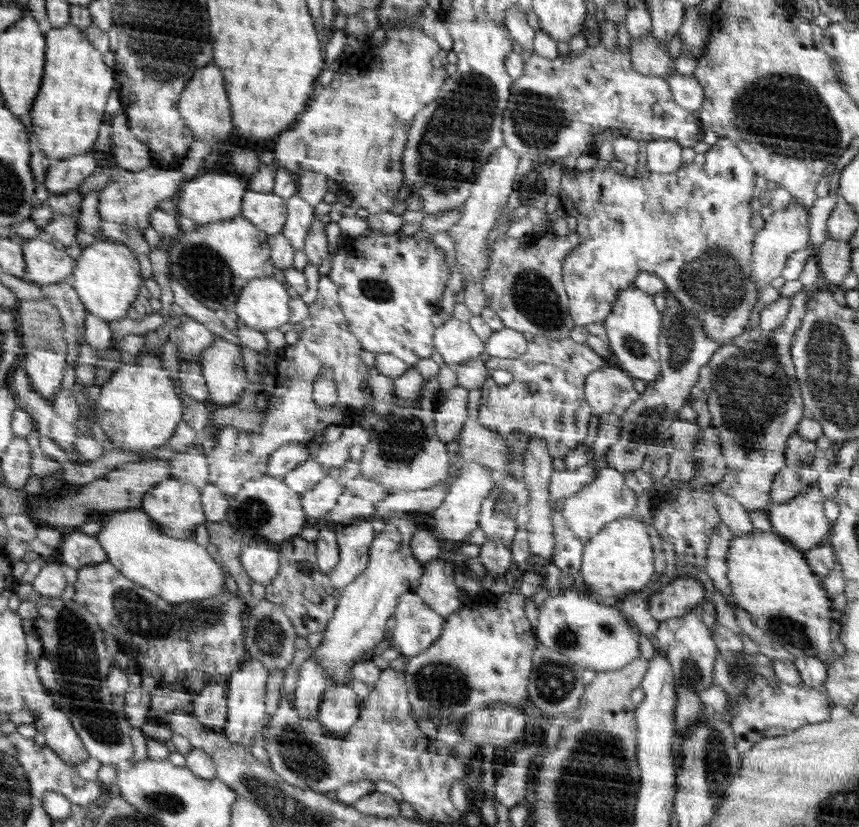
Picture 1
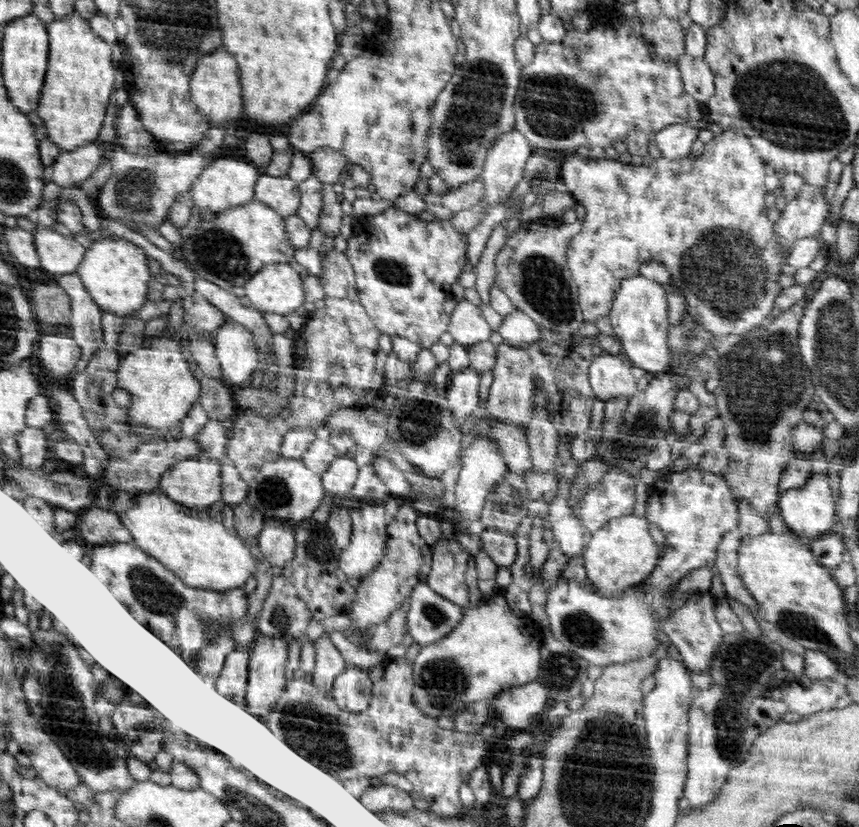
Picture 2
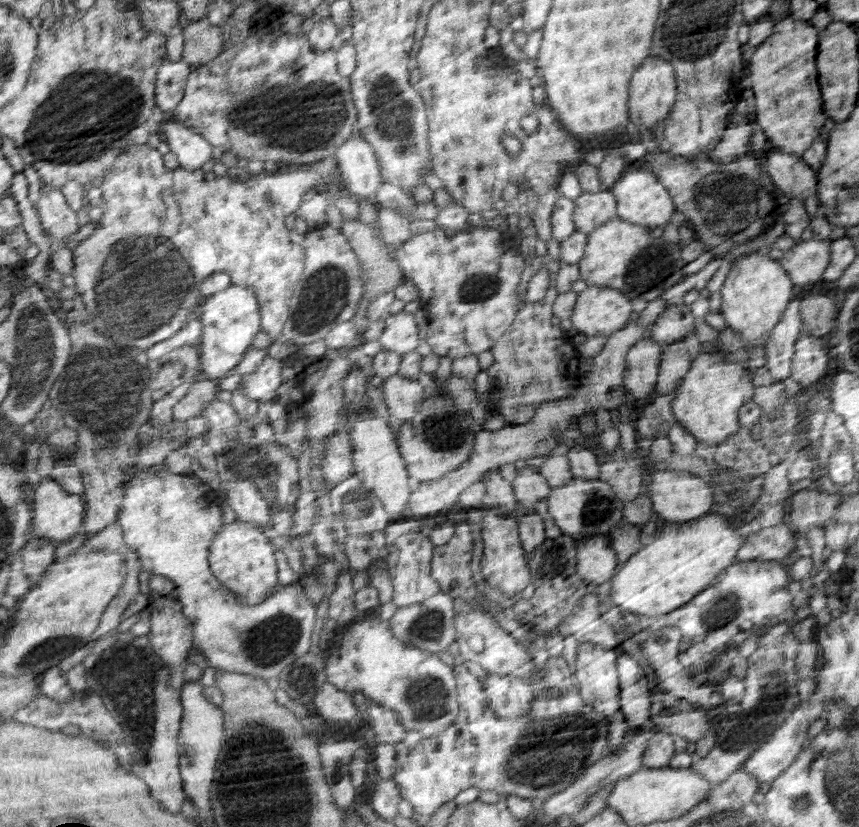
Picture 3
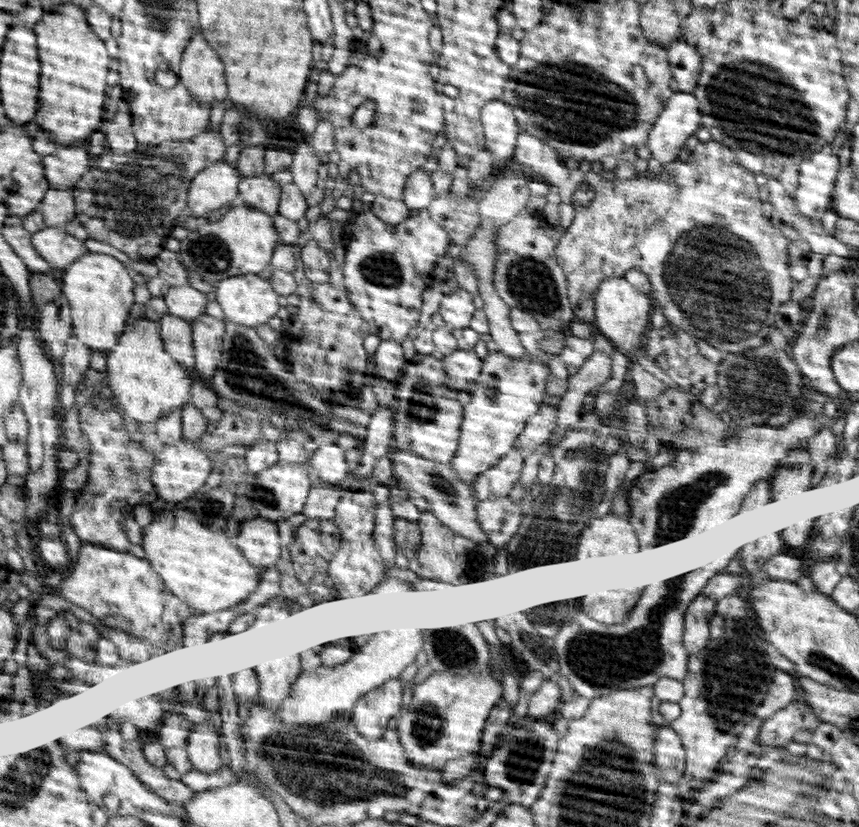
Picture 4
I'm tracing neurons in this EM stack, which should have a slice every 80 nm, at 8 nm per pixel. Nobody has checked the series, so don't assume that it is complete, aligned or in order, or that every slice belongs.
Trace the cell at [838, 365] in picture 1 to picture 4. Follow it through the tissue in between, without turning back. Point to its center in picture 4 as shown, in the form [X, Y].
[832, 324]

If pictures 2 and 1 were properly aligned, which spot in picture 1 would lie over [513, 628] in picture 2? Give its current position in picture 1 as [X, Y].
[507, 635]

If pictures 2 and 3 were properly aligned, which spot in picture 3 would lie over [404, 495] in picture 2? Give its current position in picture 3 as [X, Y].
[464, 508]

